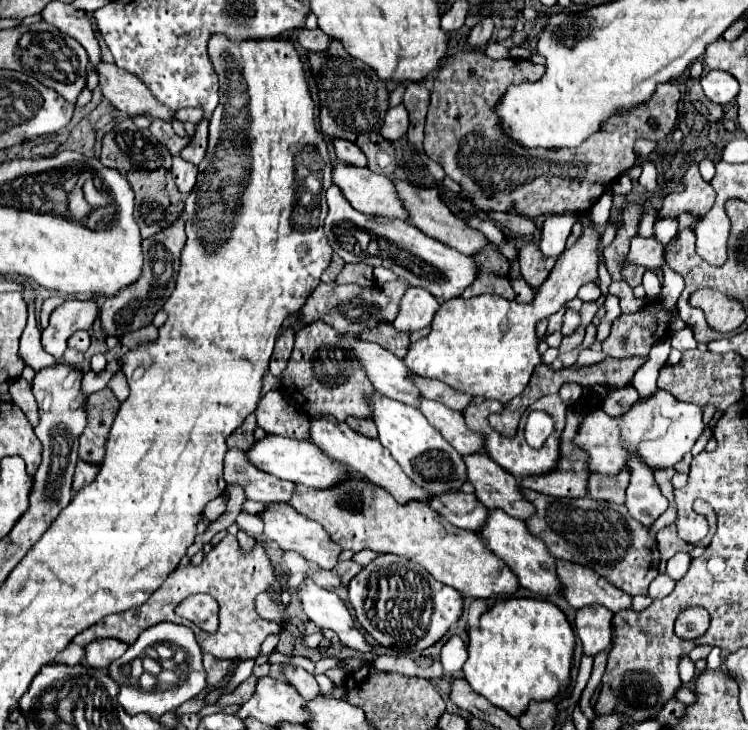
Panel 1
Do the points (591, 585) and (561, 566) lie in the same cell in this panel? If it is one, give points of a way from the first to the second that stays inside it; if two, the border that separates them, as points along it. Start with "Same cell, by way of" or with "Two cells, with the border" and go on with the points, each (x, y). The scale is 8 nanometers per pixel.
Same cell, by way of (575, 581)

